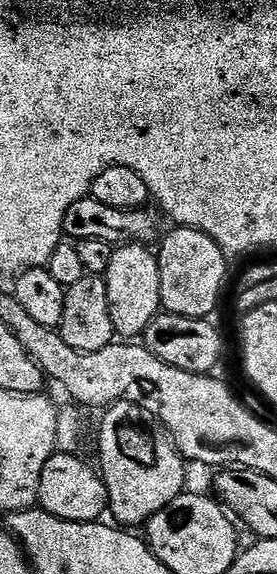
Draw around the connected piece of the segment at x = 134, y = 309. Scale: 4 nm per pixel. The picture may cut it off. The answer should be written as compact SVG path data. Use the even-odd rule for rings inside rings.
M120 244L110 256L110 268L102 275L106 292L110 296L110 320L117 335L132 340L143 335L144 329L161 313L160 305L160 260L144 244Z

